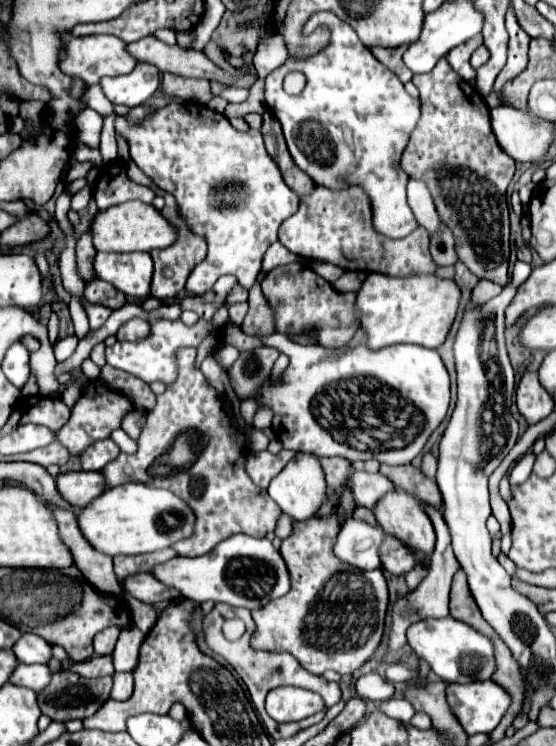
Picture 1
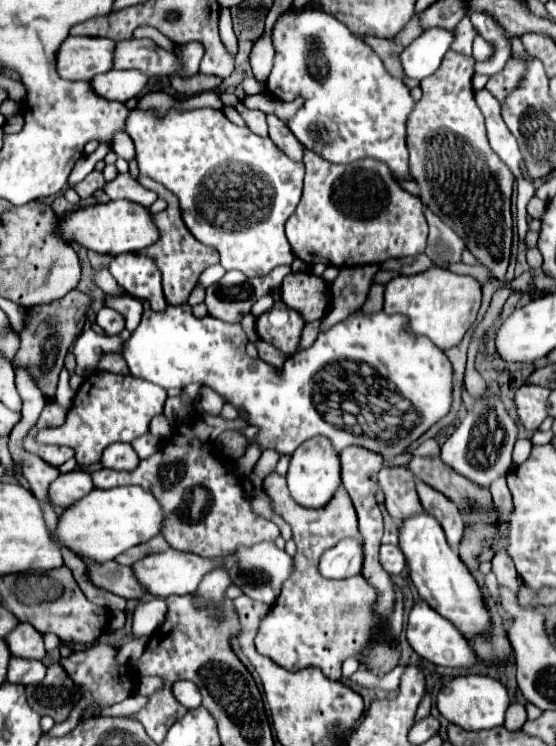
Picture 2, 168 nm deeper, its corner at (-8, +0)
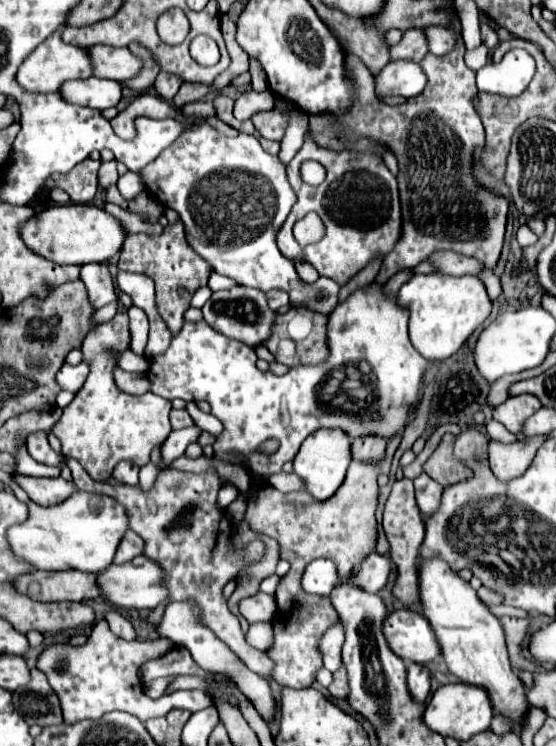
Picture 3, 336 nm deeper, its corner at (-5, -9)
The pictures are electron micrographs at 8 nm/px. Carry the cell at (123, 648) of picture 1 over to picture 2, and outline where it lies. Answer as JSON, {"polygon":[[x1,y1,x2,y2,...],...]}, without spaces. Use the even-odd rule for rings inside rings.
{"polygon":[[163,599,141,601,133,613,133,637,149,637,159,627,159,623,165,621,165,613,167,605]]}

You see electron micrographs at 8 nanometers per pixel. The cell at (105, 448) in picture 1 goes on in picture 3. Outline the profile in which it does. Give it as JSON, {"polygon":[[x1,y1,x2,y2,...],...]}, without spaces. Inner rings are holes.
{"polygon":[[120,462,116,468,114,468,114,480,116,482,124,482,128,486,136,486,138,484,138,466,134,466,132,462]]}

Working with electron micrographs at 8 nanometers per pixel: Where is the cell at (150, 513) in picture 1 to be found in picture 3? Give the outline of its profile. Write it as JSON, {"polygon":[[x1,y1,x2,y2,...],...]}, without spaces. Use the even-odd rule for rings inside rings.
{"polygon":[[14,488,16,496,26,502,28,518,22,524,8,528,8,544,18,558,24,558,34,570,80,570,102,572,112,564,116,546,128,530,128,518,124,508,104,494,88,494,76,490,72,498,60,502,60,506,38,506,20,488]]}

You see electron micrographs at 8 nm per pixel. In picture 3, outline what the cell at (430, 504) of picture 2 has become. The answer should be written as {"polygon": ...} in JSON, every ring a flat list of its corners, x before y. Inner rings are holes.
{"polygon":[[420,474,418,478,414,478,414,488,416,488,416,502,418,508,428,516,430,512,434,512,440,504,440,496,442,496,442,486,438,482,434,482,428,474]]}

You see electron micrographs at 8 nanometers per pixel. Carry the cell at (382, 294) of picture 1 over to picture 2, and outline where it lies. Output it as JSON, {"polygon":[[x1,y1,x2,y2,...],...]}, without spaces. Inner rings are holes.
{"polygon":[[433,267,417,275,399,275,385,285,385,313,407,317,407,333,431,339,439,349,449,349,461,343,467,329,475,323,481,305,481,283,467,275,455,275,449,269]]}

